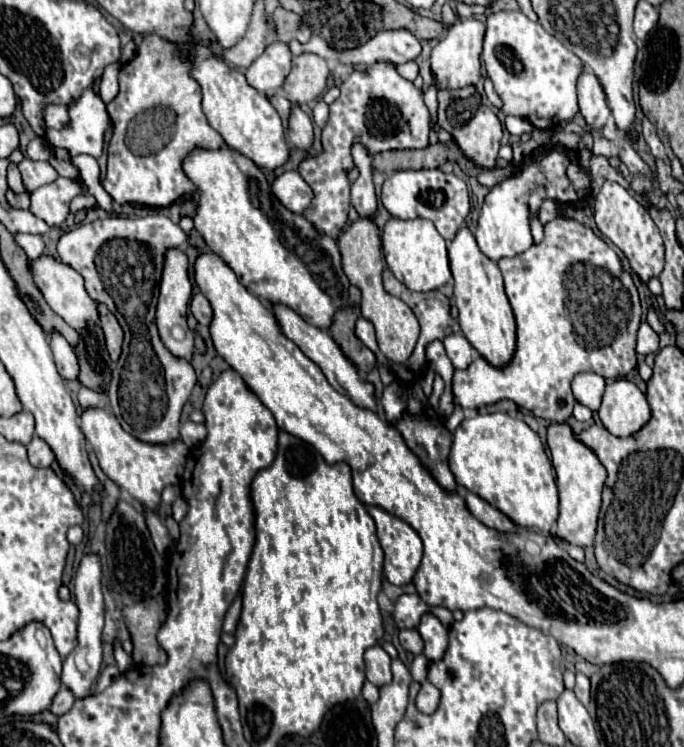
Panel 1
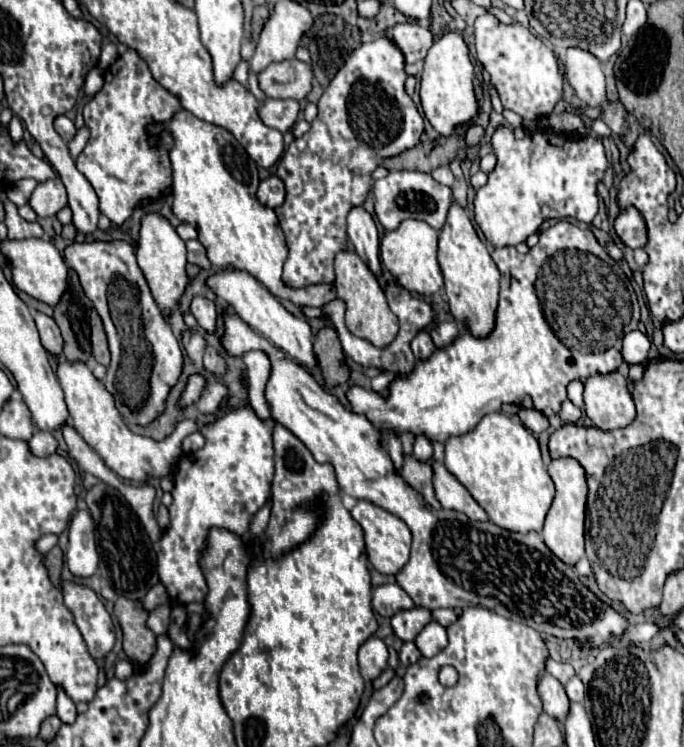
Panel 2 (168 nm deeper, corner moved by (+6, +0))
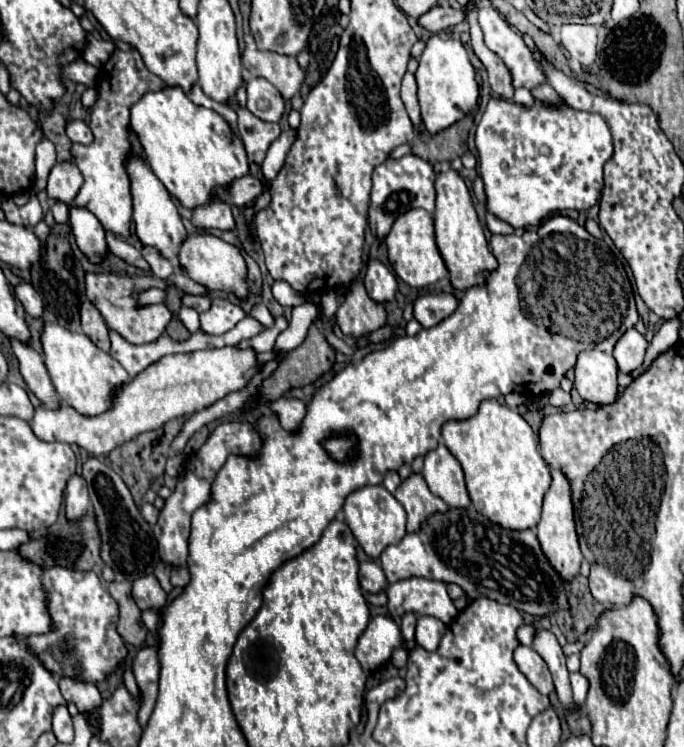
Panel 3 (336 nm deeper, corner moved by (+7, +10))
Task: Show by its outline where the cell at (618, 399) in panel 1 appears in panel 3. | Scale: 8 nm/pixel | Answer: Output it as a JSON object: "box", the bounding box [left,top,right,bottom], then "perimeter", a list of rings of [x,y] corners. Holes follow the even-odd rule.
{"box":[574,349,618,405],"perimeter":[[[596,349],[578,353],[574,365],[574,387],[578,389],[582,399],[596,405],[616,401],[618,397],[616,377],[618,365],[612,355]]]}

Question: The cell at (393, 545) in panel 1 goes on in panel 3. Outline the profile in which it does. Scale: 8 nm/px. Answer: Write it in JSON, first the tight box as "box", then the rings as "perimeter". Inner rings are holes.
{"box":[344,485,406,559],"perimeter":[[[368,485],[350,493],[344,503],[344,521],[357,544],[372,559],[378,559],[388,545],[400,543],[406,535],[406,511],[384,485]]]}

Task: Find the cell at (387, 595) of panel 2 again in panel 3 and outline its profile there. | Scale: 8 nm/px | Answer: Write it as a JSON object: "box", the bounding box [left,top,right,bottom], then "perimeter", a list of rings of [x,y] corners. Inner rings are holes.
{"box":[358,561,388,593],"perimeter":[[[374,561],[360,563],[358,579],[360,579],[360,587],[368,593],[378,593],[378,591],[384,591],[388,587],[388,581],[386,581],[380,565]]]}

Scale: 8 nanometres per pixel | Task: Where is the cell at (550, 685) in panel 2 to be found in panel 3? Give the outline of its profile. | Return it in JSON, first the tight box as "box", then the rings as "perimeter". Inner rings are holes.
{"box":[514,645,554,695],"perimeter":[[[518,645],[514,651],[514,661],[518,665],[518,669],[526,675],[526,679],[544,695],[548,695],[550,691],[554,691],[554,683],[552,683],[552,675],[548,673],[548,667],[544,665],[544,661],[540,661],[540,655],[526,645]]]}

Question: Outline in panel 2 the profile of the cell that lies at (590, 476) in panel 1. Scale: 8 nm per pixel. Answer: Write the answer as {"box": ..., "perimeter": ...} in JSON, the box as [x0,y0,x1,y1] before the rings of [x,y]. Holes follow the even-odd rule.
{"box":[543,457,587,565],"perimeter":[[[569,457],[553,459],[549,465],[549,475],[555,483],[555,499],[547,513],[545,527],[543,527],[543,541],[545,545],[567,565],[573,565],[585,555],[585,509],[587,509],[587,483],[585,483],[585,469]]]}

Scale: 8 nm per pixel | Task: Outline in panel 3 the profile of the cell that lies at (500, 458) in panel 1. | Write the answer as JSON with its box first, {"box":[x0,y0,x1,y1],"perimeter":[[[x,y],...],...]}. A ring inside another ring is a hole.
{"box":[442,399,550,531],"perimeter":[[[486,399],[480,403],[476,415],[462,421],[448,421],[442,427],[442,439],[460,461],[470,501],[480,515],[512,531],[538,525],[542,497],[550,487],[550,467],[538,453],[534,431],[522,415],[500,405],[496,399]]]}

